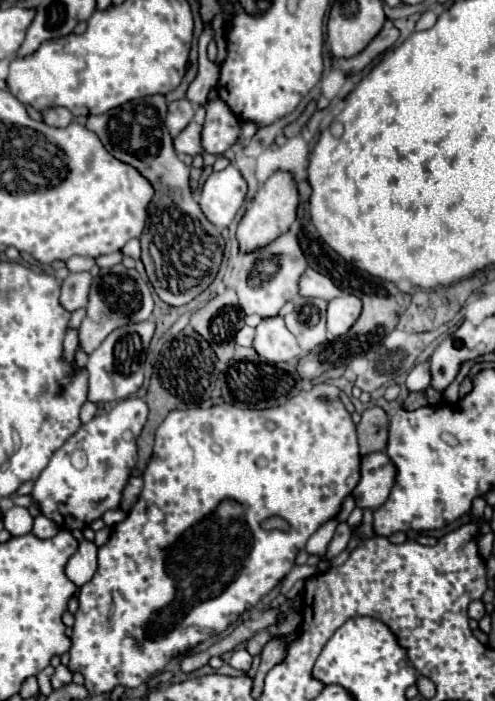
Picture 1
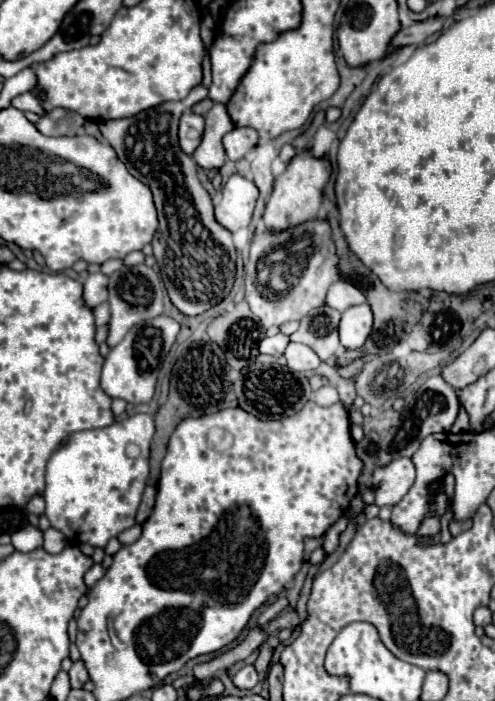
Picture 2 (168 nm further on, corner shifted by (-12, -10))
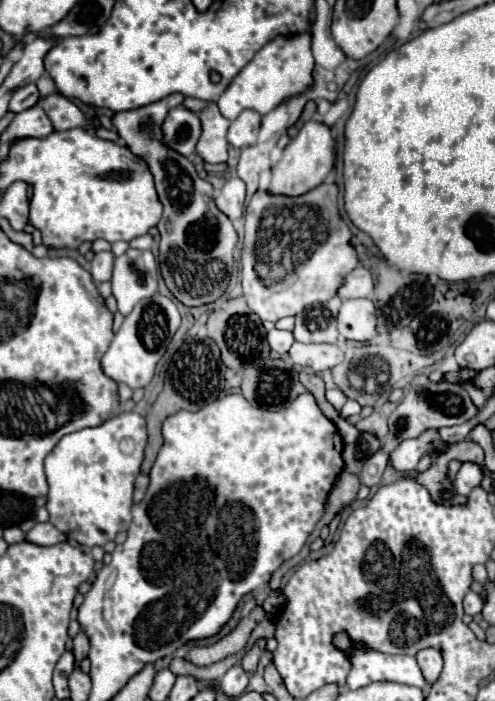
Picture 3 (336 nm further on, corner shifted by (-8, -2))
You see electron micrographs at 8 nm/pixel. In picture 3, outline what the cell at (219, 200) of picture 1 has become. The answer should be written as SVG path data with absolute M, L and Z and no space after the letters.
M230 176L222 190L216 194L214 202L216 206L230 218L230 220L236 220L242 216L244 212L244 200L246 200L246 184L242 178L238 176Z

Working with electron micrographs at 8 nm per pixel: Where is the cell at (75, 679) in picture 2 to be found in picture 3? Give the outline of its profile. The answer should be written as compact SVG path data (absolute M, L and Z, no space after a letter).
M78 632L78 636L74 638L74 646L72 646L72 652L74 652L74 656L76 656L76 668L80 666L82 658L88 656L88 648L90 648L90 644L88 644L86 634L84 634L84 632Z

